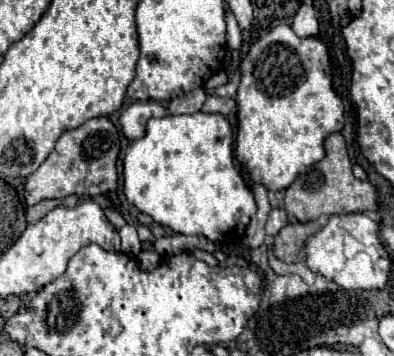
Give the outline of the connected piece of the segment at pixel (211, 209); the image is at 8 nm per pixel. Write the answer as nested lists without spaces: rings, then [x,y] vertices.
[[[217,113],[167,115],[149,119],[145,135],[131,141],[123,159],[123,193],[141,213],[153,217],[155,223],[171,227],[179,235],[203,235],[211,241],[233,241],[245,235],[249,217],[255,213],[251,189],[233,163],[233,131],[229,121]]]

